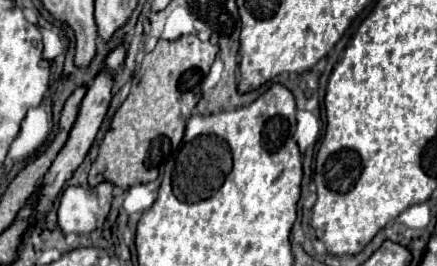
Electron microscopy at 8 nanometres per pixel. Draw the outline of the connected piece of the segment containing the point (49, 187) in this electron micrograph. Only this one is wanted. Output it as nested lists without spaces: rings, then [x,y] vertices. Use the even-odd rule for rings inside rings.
[[[119,44],[117,48],[113,48],[113,50],[105,56],[103,70],[95,76],[91,88],[87,90],[87,94],[85,94],[85,98],[83,98],[83,102],[81,102],[81,108],[79,108],[79,114],[77,114],[77,122],[73,124],[73,130],[71,130],[71,134],[69,134],[67,144],[63,146],[61,154],[55,158],[53,166],[49,168],[49,172],[47,172],[45,178],[43,178],[41,198],[37,200],[37,206],[35,206],[35,212],[39,212],[39,216],[45,216],[45,214],[47,214],[47,210],[51,208],[55,196],[63,190],[63,184],[71,178],[71,174],[73,174],[73,172],[79,168],[79,164],[85,160],[85,156],[87,156],[87,152],[89,152],[89,148],[91,148],[91,144],[93,144],[93,140],[95,140],[95,136],[97,136],[97,130],[99,130],[99,126],[101,126],[101,122],[103,122],[103,118],[105,118],[105,114],[107,114],[107,110],[109,110],[109,102],[111,102],[111,98],[113,98],[113,82],[115,82],[117,70],[119,70],[119,66],[123,64],[123,60],[125,60],[125,44]]]

